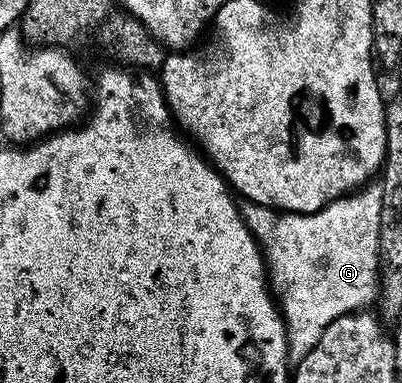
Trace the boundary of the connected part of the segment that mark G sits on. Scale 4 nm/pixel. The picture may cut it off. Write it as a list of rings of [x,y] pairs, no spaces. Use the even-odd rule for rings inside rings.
[[[365,186],[351,195],[341,196],[339,200],[332,200],[324,208],[319,208],[317,212],[305,214],[302,212],[285,212],[275,208],[267,208],[261,204],[251,202],[245,203],[242,208],[242,215],[246,226],[251,230],[252,237],[256,239],[260,245],[260,251],[264,253],[264,262],[266,265],[266,275],[275,299],[278,301],[280,315],[284,318],[284,327],[288,330],[288,355],[293,361],[301,360],[306,354],[310,354],[310,350],[314,350],[314,346],[318,342],[318,338],[322,338],[322,330],[326,330],[326,326],[330,326],[330,322],[334,322],[334,318],[342,318],[351,312],[359,312],[367,309],[368,304],[377,299],[378,285],[380,282],[380,269],[382,261],[380,259],[380,211],[382,210],[382,202],[380,201],[380,188],[374,186]]]

